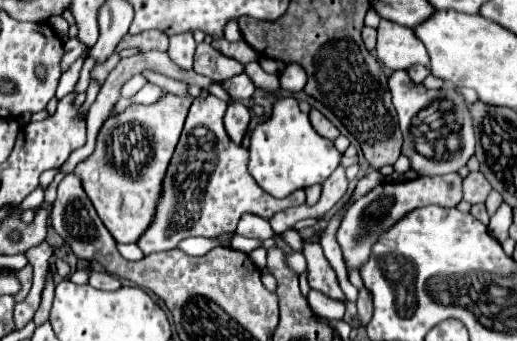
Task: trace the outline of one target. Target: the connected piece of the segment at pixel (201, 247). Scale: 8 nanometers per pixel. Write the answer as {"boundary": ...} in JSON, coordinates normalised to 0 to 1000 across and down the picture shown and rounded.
{"boundary":[[[358,698],[346,727],[369,751],[397,751],[404,733],[420,721],[443,721],[443,704],[416,704],[416,698]]]}

